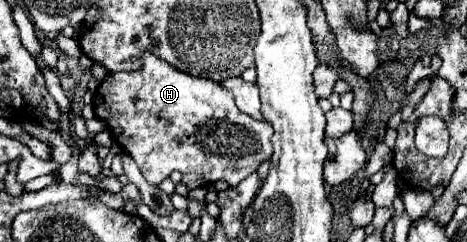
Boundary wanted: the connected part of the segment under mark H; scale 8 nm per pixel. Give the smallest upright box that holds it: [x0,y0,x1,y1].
[93,52,271,188]

